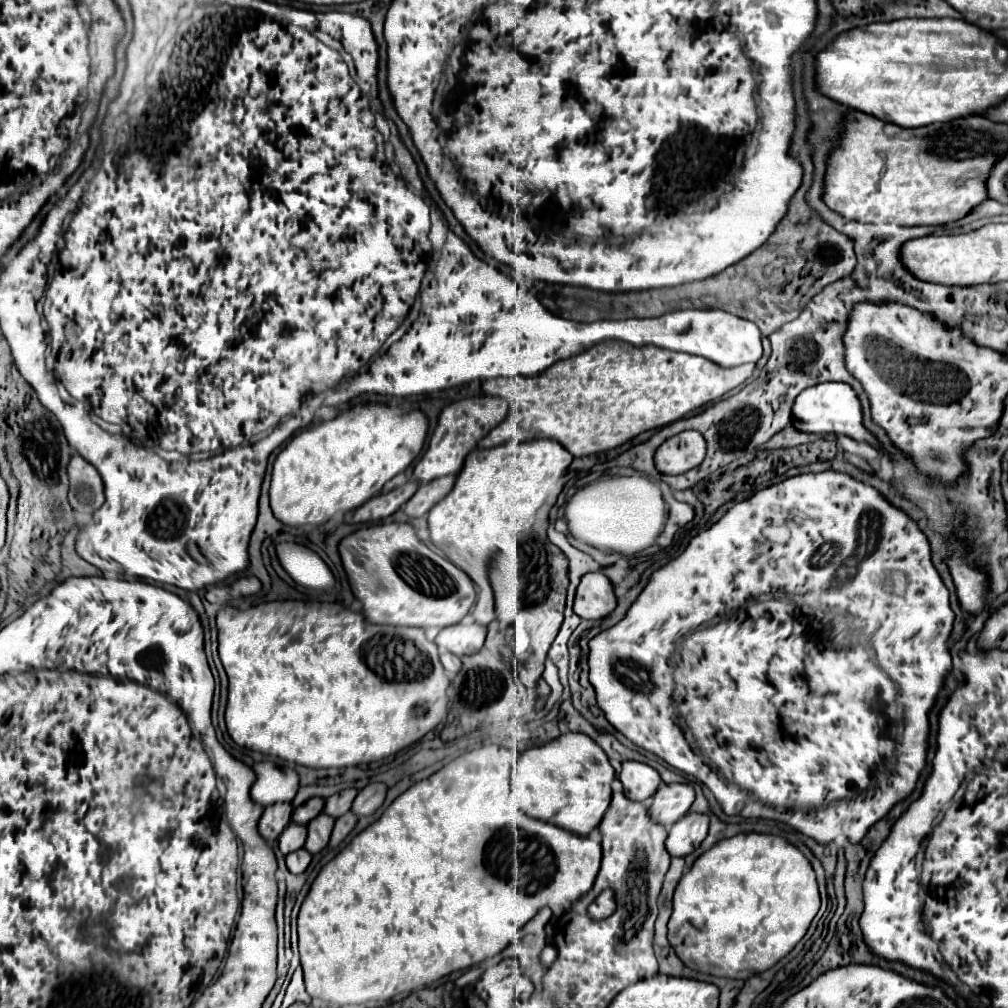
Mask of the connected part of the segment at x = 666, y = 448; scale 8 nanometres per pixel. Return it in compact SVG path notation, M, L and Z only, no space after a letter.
M682 431L666 439L654 455L654 465L660 473L680 475L704 461L706 441L698 431Z

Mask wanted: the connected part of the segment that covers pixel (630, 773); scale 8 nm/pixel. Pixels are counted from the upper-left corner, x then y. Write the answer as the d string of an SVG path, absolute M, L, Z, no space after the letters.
M624 761L620 781L624 785L624 795L630 801L646 801L656 793L660 785L660 775L646 763Z

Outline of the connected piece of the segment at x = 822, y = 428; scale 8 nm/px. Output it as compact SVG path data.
M820 383L816 387L804 389L804 393L800 393L800 397L796 397L796 401L794 401L792 415L794 415L794 425L800 431L818 433L818 435L826 435L826 433L846 435L856 441L866 441L874 449L882 451L880 441L864 427L860 399L848 383Z

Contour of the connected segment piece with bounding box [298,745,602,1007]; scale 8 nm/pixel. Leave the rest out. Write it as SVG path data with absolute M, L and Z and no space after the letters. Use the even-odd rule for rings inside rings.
M484 745L456 757L454 761L444 765L428 779L414 783L410 789L398 795L378 821L374 821L362 833L358 833L350 841L350 845L346 845L330 863L322 867L298 913L300 963L304 969L306 989L312 999L322 999L326 1003L344 1007L344 1005L360 1005L368 1001L386 1001L400 993L414 991L444 975L450 975L452 971L474 967L484 959L498 955L516 939L518 929L524 927L524 923L528 923L542 907L550 907L552 913L560 917L564 911L570 909L570 905L576 899L580 899L586 891L592 889L596 873L600 869L600 857L602 857L600 851L602 836L599 829L595 828L587 837L582 837L566 829L560 829L556 825L532 819L524 813L514 813L514 823L510 823L512 817L508 817L506 813L506 801L510 795L508 779L510 779L512 761L514 761L514 753L500 745Z

